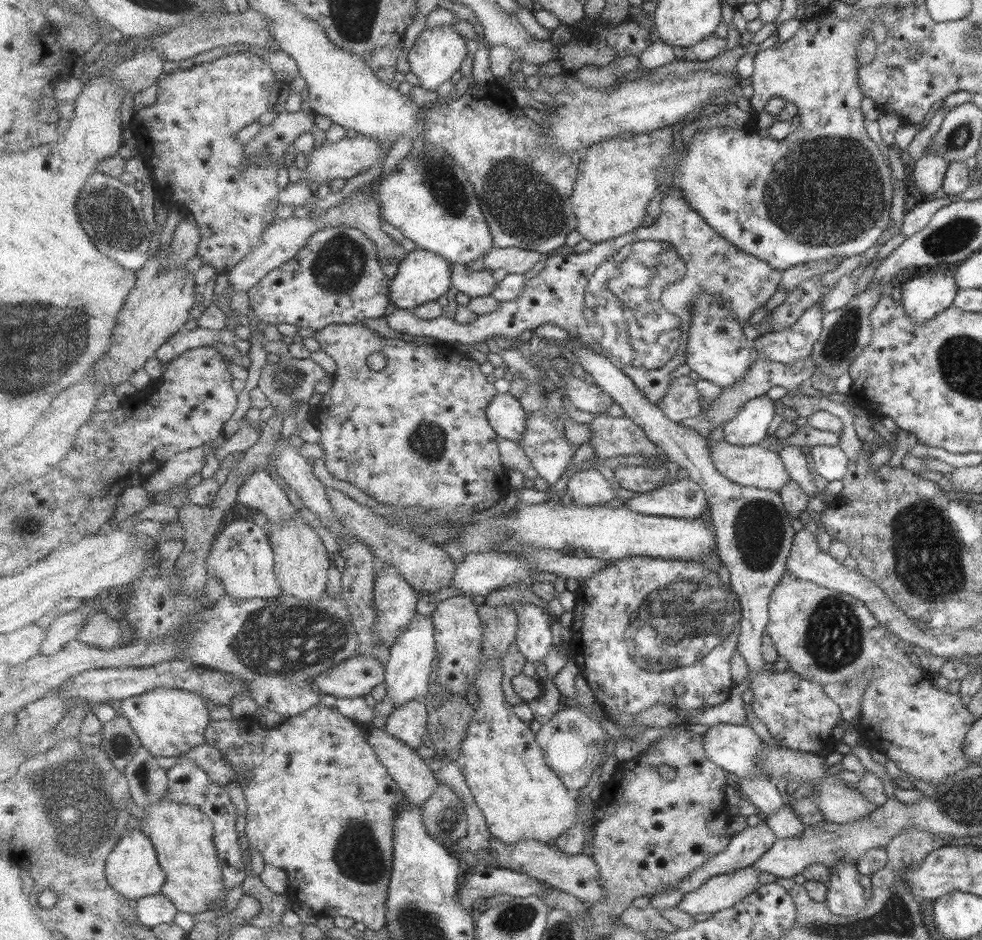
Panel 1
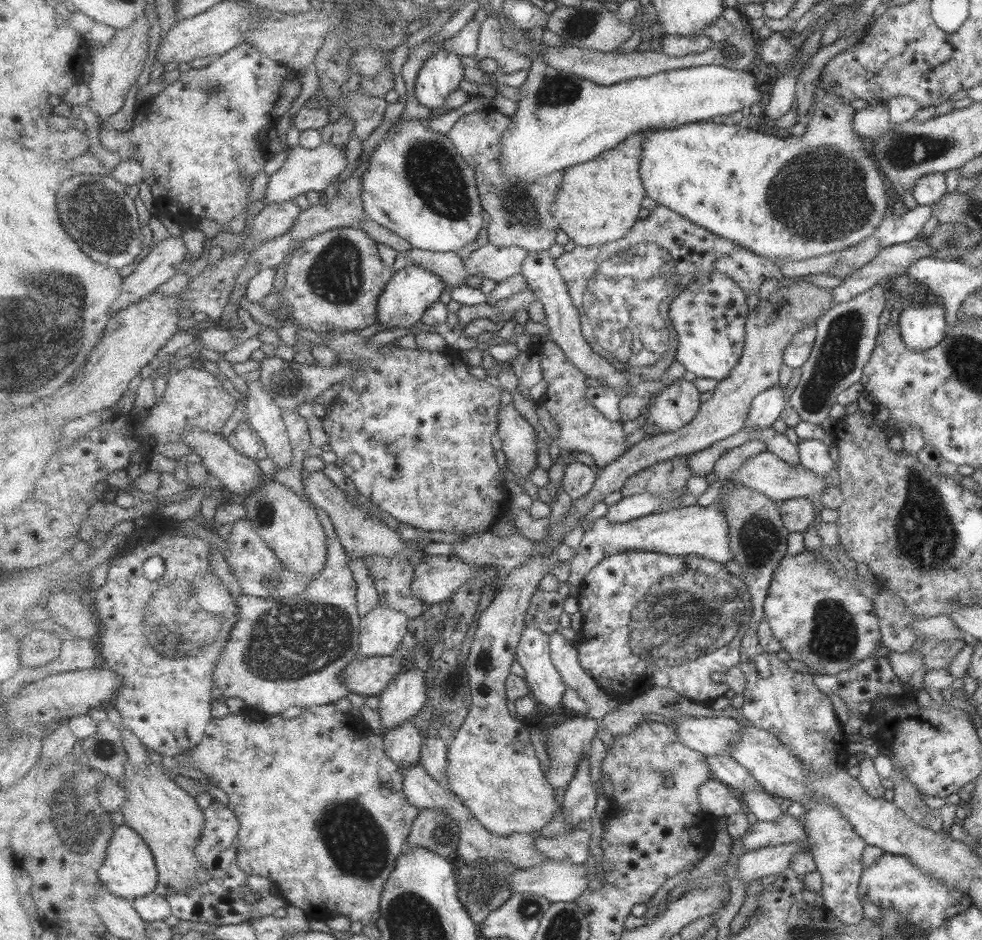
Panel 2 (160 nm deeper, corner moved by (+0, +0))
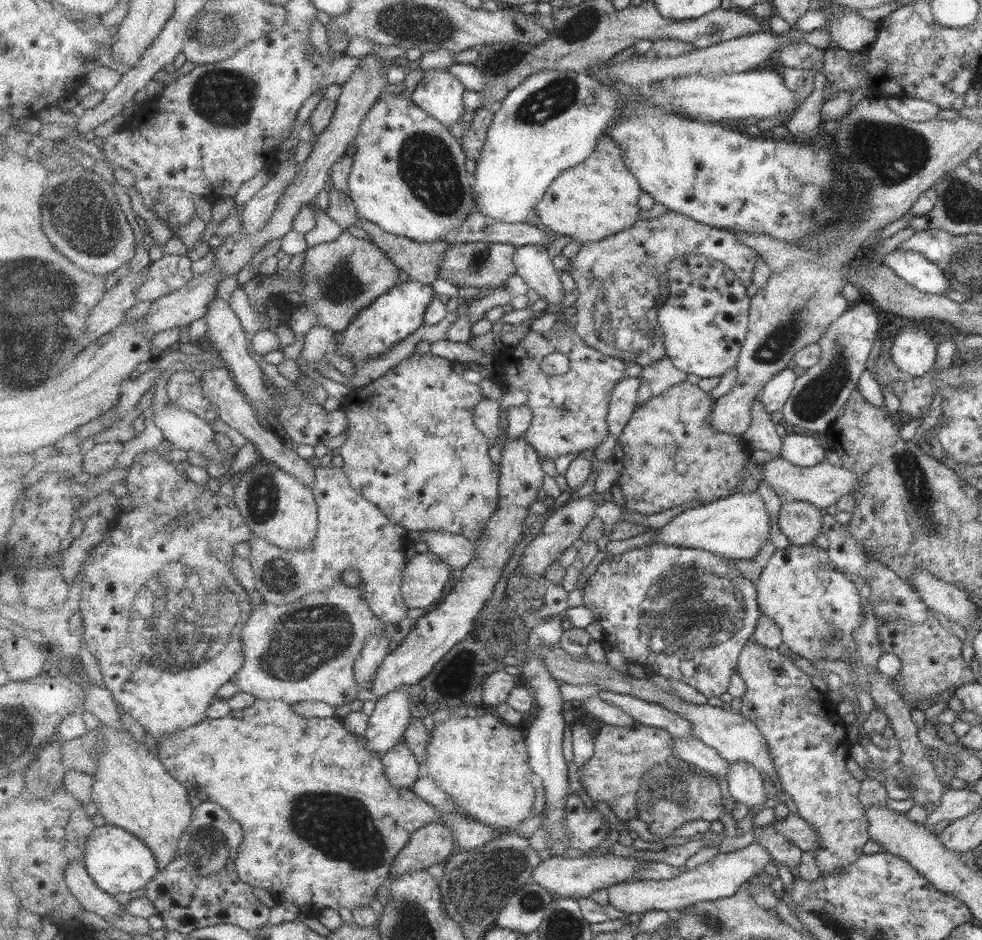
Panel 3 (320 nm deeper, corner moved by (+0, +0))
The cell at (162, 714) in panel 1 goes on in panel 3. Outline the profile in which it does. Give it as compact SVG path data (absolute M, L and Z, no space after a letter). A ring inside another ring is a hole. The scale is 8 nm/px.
M158 450L137 454L128 469L129 474L127 474L127 482L125 485L128 489L127 495L130 496L132 509L127 513L121 512L118 517L111 520L111 528L109 529L107 536L105 536L105 538L97 544L97 546L93 549L93 552L89 555L89 558L87 558L83 566L81 566L82 581L80 582L80 586L75 585L75 587L79 588L81 597L80 614L82 615L82 624L85 630L83 634L83 642L85 643L88 652L93 655L98 662L100 672L103 677L103 686L112 693L113 698L120 704L122 710L127 712L135 721L137 721L144 729L144 732L151 734L151 736L158 741L161 738L169 738L171 734L179 734L179 732L183 732L183 730L189 730L191 726L199 726L201 722L208 718L207 712L209 710L209 706L213 700L217 699L217 692L219 692L219 688L221 688L221 686L225 686L227 682L230 682L231 679L233 679L233 677L235 677L235 675L243 669L243 665L245 665L245 651L242 632L244 632L245 625L252 617L252 612L256 609L256 606L251 604L247 590L241 586L241 584L237 581L237 578L233 575L233 573L231 573L229 564L231 564L231 560L233 560L233 556L235 556L235 546L237 546L237 544L241 544L241 542L248 542L248 540L254 535L254 532L248 525L244 514L241 514L240 508L236 505L236 499L233 496L221 496L221 493L209 490L203 483L197 484L197 482L192 482L190 476L185 478L185 476L179 472L179 468L175 466L175 462L167 462L167 460L164 460L163 457L158 454Z

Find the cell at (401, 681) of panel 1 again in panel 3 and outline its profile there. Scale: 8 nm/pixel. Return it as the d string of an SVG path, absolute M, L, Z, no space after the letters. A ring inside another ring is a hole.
M401 688L379 698L376 709L368 718L365 735L367 750L381 758L404 741L411 718L411 688Z

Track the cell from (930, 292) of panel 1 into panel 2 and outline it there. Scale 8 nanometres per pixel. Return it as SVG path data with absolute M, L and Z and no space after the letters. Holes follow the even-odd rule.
M908 302L900 311L897 326L909 350L929 350L946 337L942 303Z

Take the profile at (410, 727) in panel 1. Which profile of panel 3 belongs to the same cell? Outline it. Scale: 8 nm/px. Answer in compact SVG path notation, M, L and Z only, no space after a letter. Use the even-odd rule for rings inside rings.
M405 742L399 743L381 759L389 782L397 788L406 788L413 792L416 782L424 774L424 768Z

